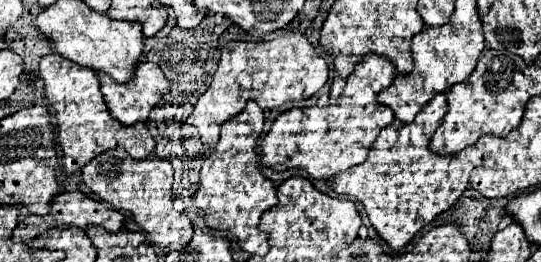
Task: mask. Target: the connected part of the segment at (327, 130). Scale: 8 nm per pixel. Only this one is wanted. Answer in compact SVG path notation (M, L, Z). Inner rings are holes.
M363 56L349 76L339 104L291 108L275 118L271 130L261 140L263 164L277 170L303 168L311 178L327 180L337 172L365 162L379 130L395 118L391 108L377 102L377 94L391 86L393 76L395 68L391 68L391 60L383 60L383 56Z

